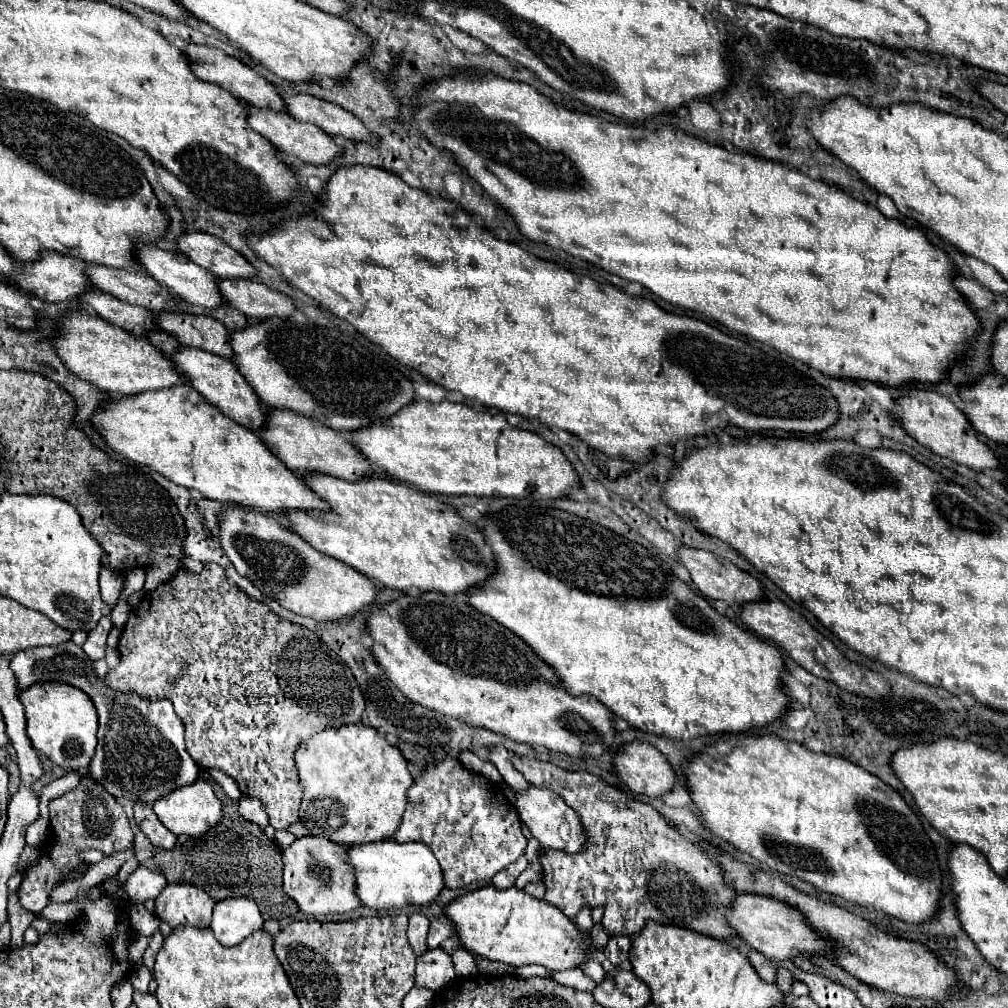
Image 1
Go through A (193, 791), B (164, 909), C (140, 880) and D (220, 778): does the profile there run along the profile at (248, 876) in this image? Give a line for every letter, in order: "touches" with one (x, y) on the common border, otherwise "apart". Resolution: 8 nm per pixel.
A: touches (218, 821)
B: touches (196, 886)
C: touches (164, 877)
D: touches (225, 792)

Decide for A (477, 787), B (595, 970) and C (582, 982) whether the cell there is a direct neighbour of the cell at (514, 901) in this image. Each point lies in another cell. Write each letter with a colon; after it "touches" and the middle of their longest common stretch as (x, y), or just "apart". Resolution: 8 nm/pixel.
A: touches (500, 888)
B: touches (586, 959)
C: touches (566, 969)

